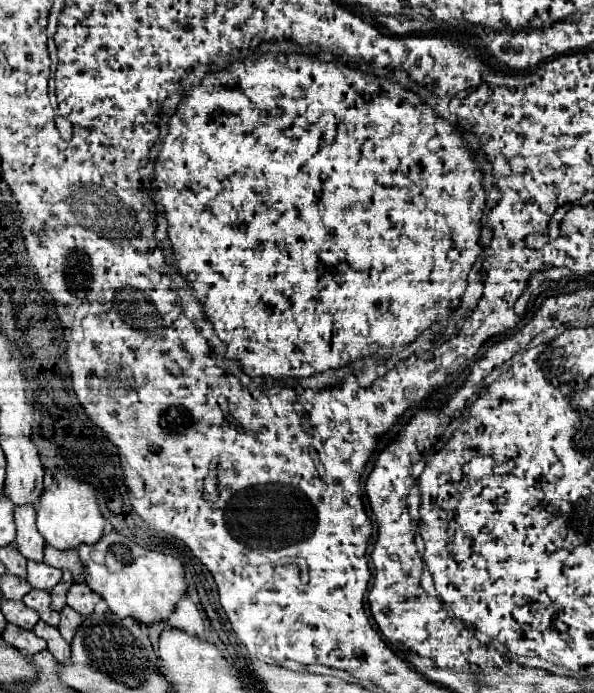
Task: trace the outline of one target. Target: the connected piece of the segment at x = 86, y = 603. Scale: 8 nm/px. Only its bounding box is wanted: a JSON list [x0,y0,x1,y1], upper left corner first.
[67,584,101,616]

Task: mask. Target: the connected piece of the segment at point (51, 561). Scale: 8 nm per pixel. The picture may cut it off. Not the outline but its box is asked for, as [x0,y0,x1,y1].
[45,546,85,582]

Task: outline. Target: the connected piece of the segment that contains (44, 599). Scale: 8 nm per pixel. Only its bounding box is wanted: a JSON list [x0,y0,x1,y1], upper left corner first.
[23,590,59,626]

